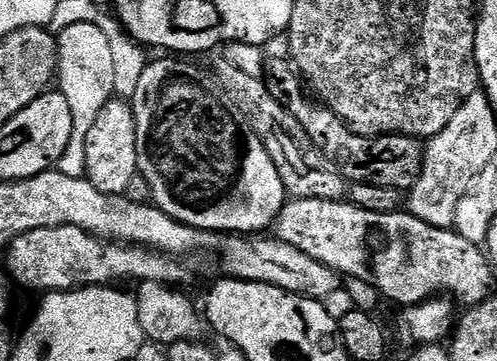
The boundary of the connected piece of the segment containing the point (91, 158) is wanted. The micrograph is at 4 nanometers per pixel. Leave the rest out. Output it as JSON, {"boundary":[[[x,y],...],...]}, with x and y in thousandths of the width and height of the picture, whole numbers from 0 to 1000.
{"boundary":[[[231,271],[205,296],[173,385],[171,482],[207,535],[249,540],[264,493],[276,485],[276,343],[270,296]]]}

